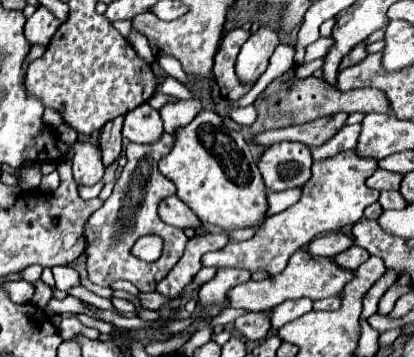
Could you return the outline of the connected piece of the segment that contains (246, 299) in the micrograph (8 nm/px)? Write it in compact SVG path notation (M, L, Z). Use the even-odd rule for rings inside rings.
M301 249L299 253L291 257L283 273L275 277L267 277L263 281L247 281L243 285L237 285L229 291L227 297L229 297L231 307L241 307L247 311L265 311L287 299L301 299L301 297L325 299L325 297L339 295L345 283L351 281L351 277L353 277L353 271L335 265L331 257L313 257L307 249Z

